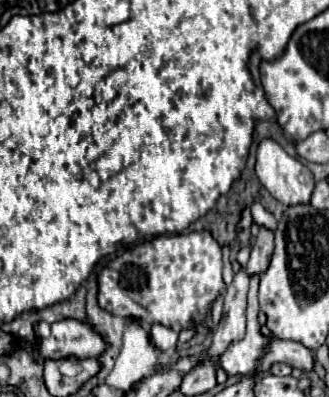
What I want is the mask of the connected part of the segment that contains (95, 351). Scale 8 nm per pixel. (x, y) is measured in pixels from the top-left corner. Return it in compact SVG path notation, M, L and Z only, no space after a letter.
M61 320L51 324L51 336L41 340L39 354L43 360L61 358L97 358L109 348L107 340L83 320Z

